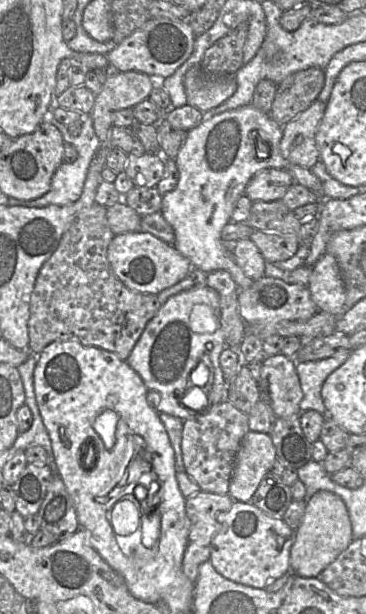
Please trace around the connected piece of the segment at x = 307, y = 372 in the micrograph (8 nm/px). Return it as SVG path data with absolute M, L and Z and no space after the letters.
M336 354L327 359L297 364L296 371L303 393L300 402L301 412L314 410L326 416L326 408L321 397L322 386L327 377L345 363L349 354Z

